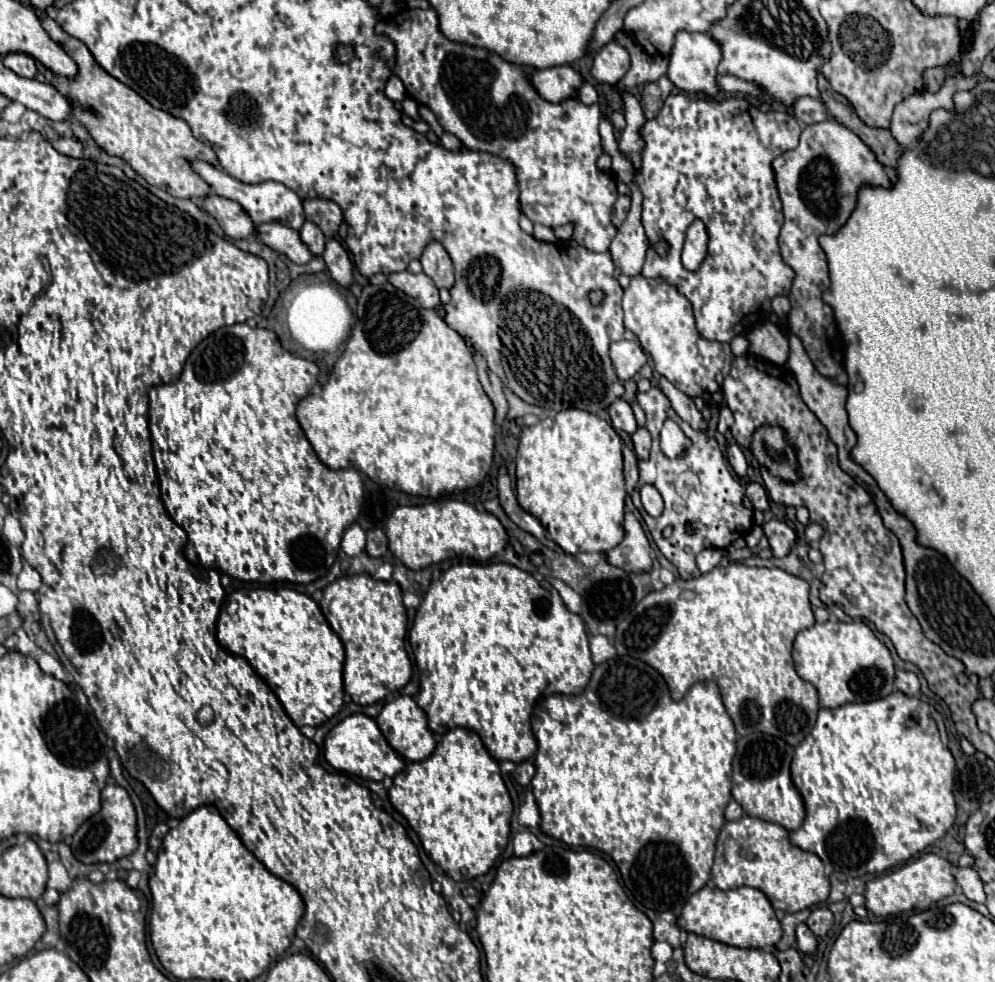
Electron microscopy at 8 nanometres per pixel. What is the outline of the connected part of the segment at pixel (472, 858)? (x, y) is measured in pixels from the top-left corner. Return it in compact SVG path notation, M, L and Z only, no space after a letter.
M459 727L445 733L427 759L407 763L407 767L393 777L389 799L393 807L403 813L409 825L415 829L429 857L455 881L467 881L481 873L487 873L509 841L509 823L513 815L509 791L503 783L499 763L487 753L483 741L471 729Z

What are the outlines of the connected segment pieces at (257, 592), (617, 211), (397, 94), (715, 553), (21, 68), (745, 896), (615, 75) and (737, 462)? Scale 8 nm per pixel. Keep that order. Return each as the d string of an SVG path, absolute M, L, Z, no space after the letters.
M281 587L235 591L227 601L237 603L233 615L223 605L217 639L233 655L241 655L267 681L297 727L317 727L343 707L343 643L323 617L319 605L303 593Z
M619 195L619 199L615 201L615 205L613 205L613 219L611 219L615 227L619 227L625 221L625 217L629 213L629 203L631 203L631 199L627 195Z
M391 77L387 87L385 87L385 95L391 99L391 101L403 101L405 99L405 87L403 83L399 81L399 77Z
M703 549L699 555L697 555L697 567L701 573L709 573L713 567L719 565L721 561L721 551L719 549Z
M9 53L3 57L3 65L7 65L13 73L17 73L19 77L35 77L37 67L35 67L35 59L25 55L25 53Z
M705 885L701 891L691 895L687 905L683 907L679 927L733 947L757 947L757 949L779 943L783 935L781 923L775 915L771 901L763 891L753 887L721 891L715 885Z
M609 41L593 57L591 75L599 83L615 85L619 79L623 79L623 75L627 73L627 69L629 69L629 53L627 53L627 49L621 47L619 43L615 43L615 41Z
M737 443L730 444L727 447L727 455L729 455L729 463L735 469L735 473L739 477L745 477L745 473L747 473L747 459L745 459L741 447Z

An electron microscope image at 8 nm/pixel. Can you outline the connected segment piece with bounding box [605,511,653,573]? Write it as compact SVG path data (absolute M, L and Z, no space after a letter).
M625 513L625 537L623 541L605 553L605 561L627 571L627 573L649 573L653 569L651 559L651 545L645 537L641 523L635 519L633 513Z

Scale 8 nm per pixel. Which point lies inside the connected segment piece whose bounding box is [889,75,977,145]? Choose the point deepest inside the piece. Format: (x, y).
(910, 118)

